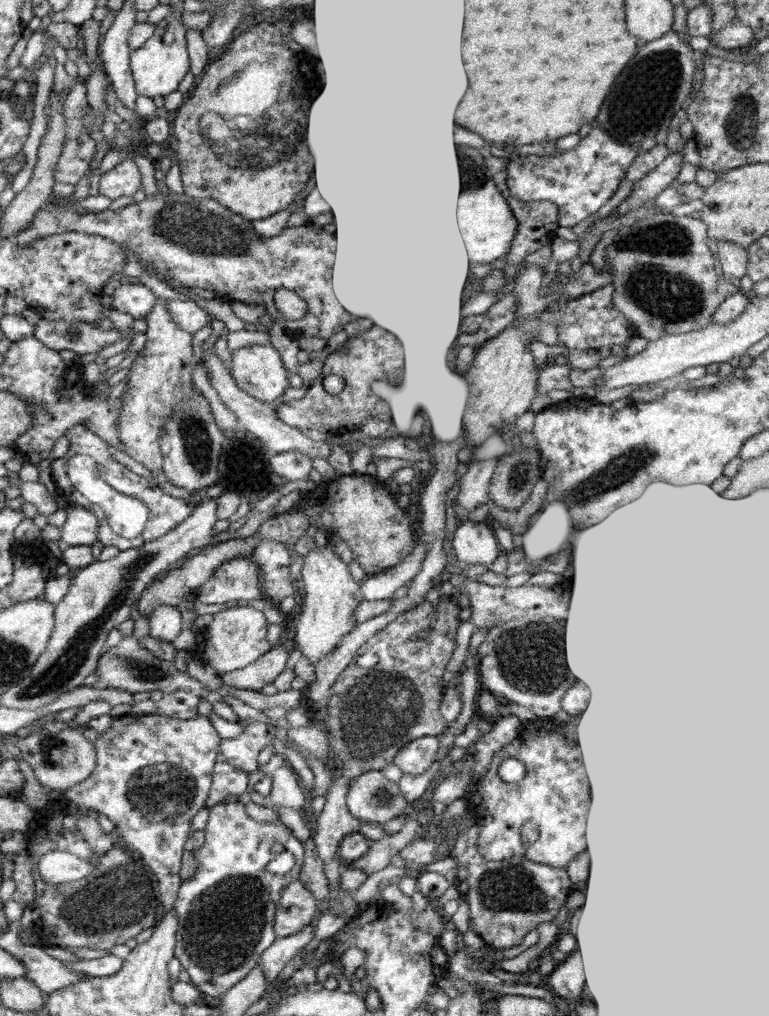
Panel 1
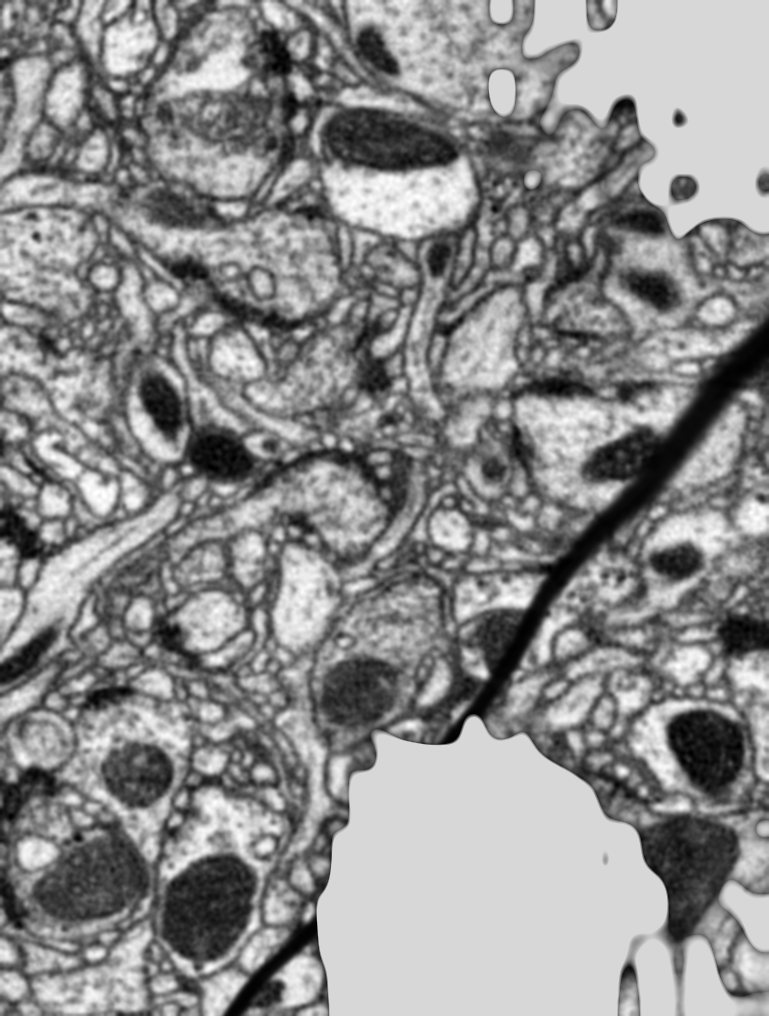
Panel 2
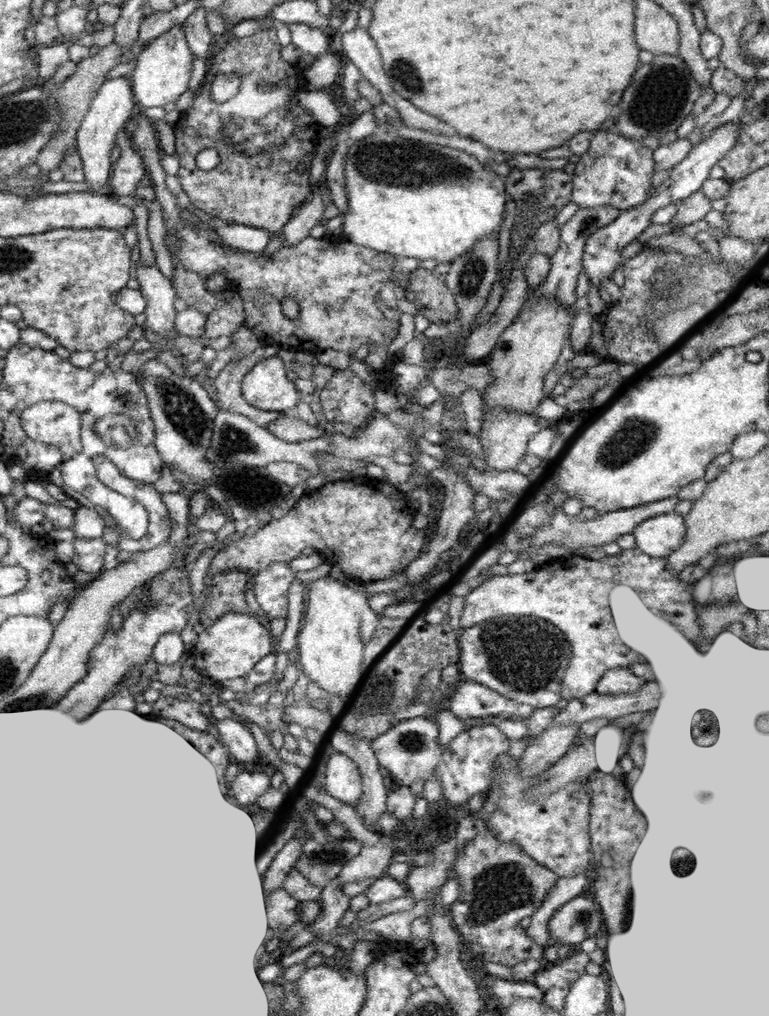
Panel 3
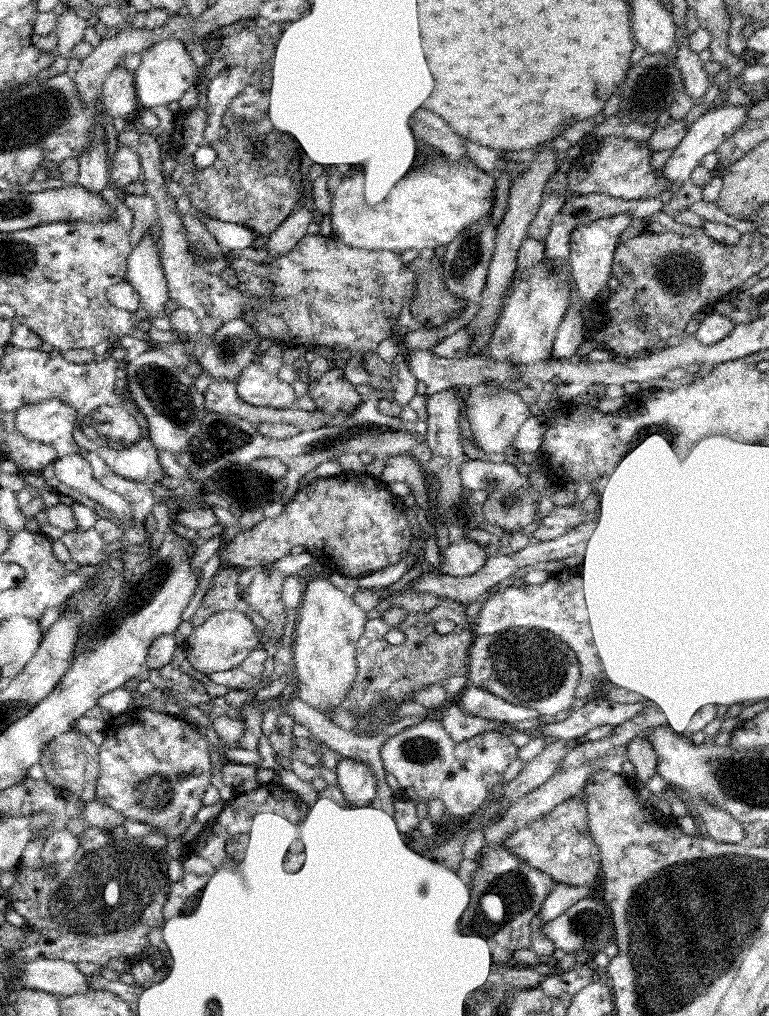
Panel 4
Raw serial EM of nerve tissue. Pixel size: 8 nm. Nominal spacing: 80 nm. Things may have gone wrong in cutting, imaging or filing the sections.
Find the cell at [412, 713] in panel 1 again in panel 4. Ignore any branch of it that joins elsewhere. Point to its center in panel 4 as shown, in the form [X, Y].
[388, 675]

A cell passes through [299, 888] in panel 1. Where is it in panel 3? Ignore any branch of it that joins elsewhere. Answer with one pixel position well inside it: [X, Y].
[280, 910]

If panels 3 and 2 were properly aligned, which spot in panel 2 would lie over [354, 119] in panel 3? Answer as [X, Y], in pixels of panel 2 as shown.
[324, 94]

